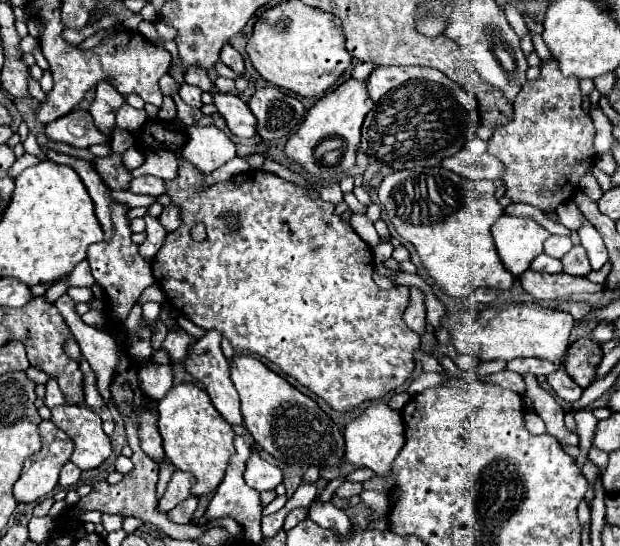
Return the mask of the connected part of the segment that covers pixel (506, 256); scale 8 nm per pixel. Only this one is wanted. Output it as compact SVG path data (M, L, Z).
M507 216L499 218L493 228L493 238L505 268L519 276L531 268L533 258L543 252L543 242L551 236L543 226L529 218Z

